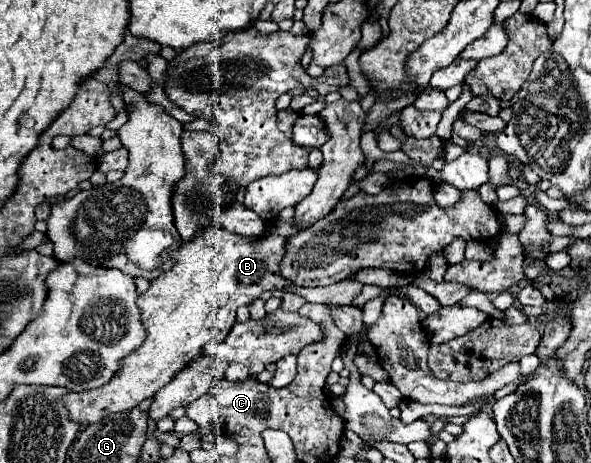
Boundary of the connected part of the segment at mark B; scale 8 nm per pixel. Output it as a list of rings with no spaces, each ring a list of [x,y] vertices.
[[[224,227],[202,229],[192,241],[172,251],[170,257],[176,265],[152,281],[150,289],[138,297],[142,319],[148,329],[148,337],[138,351],[128,355],[116,373],[116,377],[100,389],[82,393],[68,393],[64,405],[70,417],[82,427],[98,423],[110,413],[134,409],[140,401],[154,397],[158,389],[172,381],[172,377],[184,369],[192,359],[202,355],[202,347],[210,341],[224,341],[234,325],[236,309],[264,291],[292,291],[310,303],[330,305],[352,305],[360,295],[362,283],[358,279],[344,279],[328,287],[304,289],[280,277],[280,259],[284,255],[286,239],[278,235],[266,235],[254,245],[242,241],[238,235]]]

